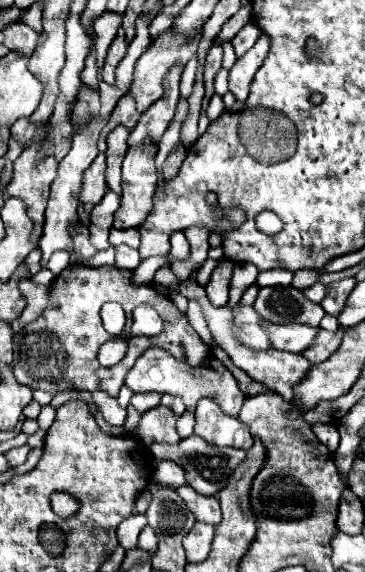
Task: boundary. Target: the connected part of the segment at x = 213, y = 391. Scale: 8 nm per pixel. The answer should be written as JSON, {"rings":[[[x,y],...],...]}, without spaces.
{"rings":[[[148,348],[136,360],[136,364],[130,368],[130,372],[126,376],[126,386],[132,392],[160,392],[160,394],[170,392],[170,394],[176,394],[184,400],[184,404],[190,412],[194,412],[196,402],[204,396],[214,398],[220,404],[220,408],[232,416],[238,416],[242,402],[244,402],[244,394],[238,390],[234,376],[220,364],[220,360],[212,358],[212,370],[208,370],[206,362],[200,364],[198,368],[190,368],[190,364],[180,364],[180,360],[174,360],[174,356],[170,356],[170,352],[166,352],[162,348]]]}

